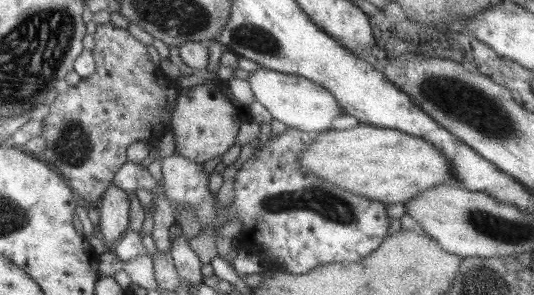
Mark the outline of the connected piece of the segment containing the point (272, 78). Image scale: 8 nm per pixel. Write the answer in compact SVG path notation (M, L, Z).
M261 67L255 72L249 72L246 81L254 99L266 108L273 119L279 120L286 127L317 134L331 129L331 120L344 114L329 91L302 76L283 74Z

